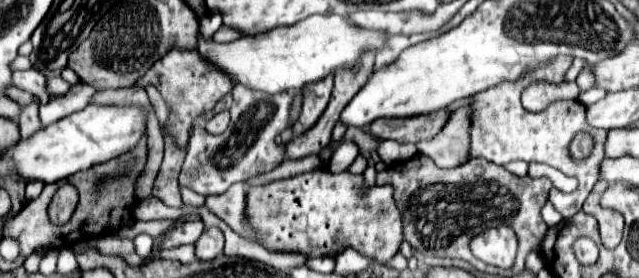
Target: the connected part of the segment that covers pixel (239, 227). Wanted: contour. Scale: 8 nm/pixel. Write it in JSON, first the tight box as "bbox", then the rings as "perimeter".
{"bbox":[203,182,255,240],"perimeter":[[[243,182],[233,184],[227,192],[219,196],[205,196],[203,208],[211,210],[211,204],[215,204],[213,212],[227,224],[231,226],[239,236],[255,240],[255,232],[245,226],[245,196],[247,196],[249,186]]]}

